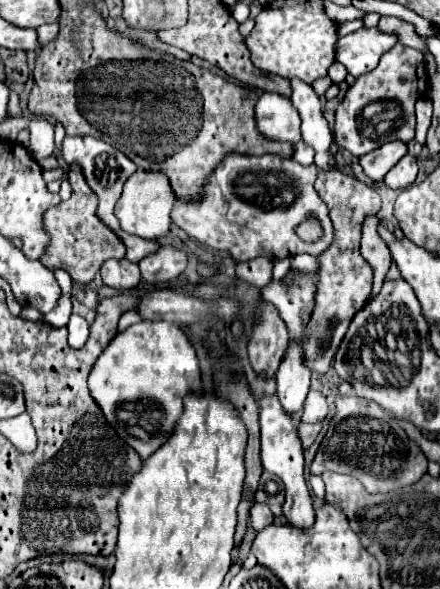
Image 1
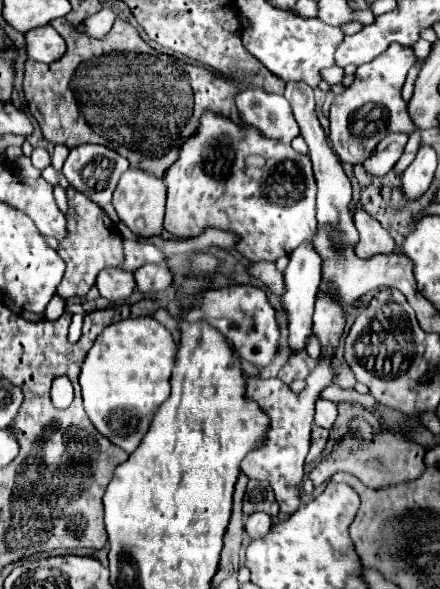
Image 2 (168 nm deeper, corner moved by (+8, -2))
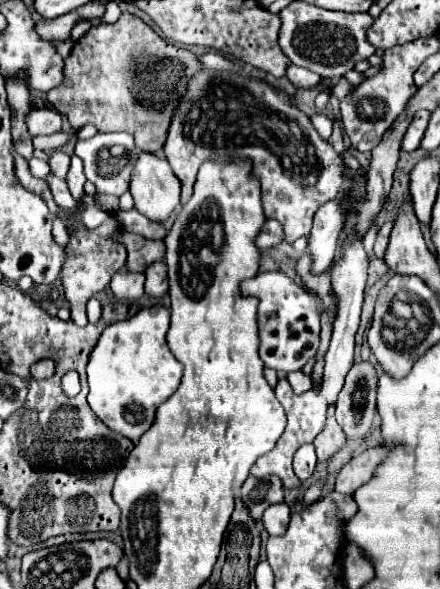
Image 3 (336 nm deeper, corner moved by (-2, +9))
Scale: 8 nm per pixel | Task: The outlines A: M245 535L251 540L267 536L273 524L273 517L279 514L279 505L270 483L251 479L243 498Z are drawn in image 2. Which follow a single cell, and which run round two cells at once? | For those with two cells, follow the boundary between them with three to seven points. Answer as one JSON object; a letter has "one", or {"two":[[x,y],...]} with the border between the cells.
{"A":{"two":[[244,516],[253,511],[260,510],[272,517]]}}

